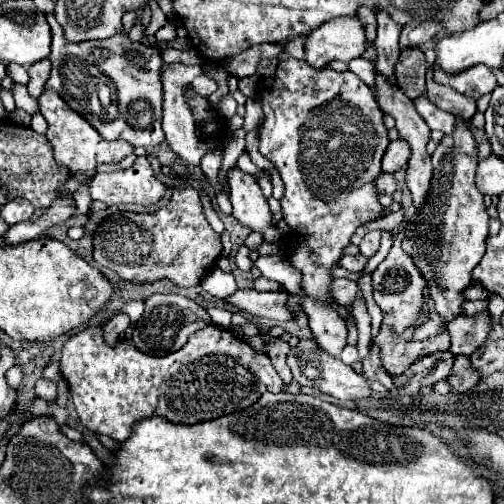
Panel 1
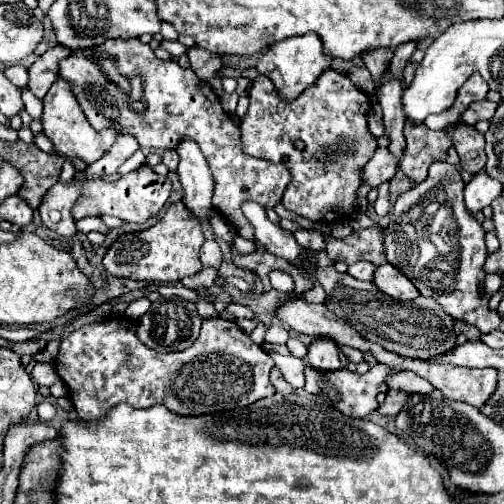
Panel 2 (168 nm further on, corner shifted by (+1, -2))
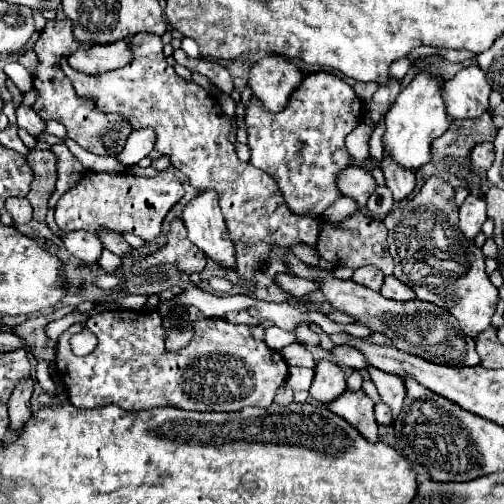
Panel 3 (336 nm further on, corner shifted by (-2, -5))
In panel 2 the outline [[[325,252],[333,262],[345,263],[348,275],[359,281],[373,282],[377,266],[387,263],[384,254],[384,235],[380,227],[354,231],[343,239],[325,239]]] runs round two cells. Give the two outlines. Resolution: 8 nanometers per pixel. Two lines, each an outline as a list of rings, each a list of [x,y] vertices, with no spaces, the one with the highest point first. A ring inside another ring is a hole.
[[[377,226],[354,231],[343,239],[331,236],[325,239],[325,243],[325,252],[333,262],[341,261],[350,265],[356,261],[366,260],[376,266],[387,263],[384,254],[384,235]]]
[[[362,260],[356,261],[347,265],[348,275],[359,279],[359,281],[373,282],[373,275],[376,270],[376,265],[370,263],[370,261]]]

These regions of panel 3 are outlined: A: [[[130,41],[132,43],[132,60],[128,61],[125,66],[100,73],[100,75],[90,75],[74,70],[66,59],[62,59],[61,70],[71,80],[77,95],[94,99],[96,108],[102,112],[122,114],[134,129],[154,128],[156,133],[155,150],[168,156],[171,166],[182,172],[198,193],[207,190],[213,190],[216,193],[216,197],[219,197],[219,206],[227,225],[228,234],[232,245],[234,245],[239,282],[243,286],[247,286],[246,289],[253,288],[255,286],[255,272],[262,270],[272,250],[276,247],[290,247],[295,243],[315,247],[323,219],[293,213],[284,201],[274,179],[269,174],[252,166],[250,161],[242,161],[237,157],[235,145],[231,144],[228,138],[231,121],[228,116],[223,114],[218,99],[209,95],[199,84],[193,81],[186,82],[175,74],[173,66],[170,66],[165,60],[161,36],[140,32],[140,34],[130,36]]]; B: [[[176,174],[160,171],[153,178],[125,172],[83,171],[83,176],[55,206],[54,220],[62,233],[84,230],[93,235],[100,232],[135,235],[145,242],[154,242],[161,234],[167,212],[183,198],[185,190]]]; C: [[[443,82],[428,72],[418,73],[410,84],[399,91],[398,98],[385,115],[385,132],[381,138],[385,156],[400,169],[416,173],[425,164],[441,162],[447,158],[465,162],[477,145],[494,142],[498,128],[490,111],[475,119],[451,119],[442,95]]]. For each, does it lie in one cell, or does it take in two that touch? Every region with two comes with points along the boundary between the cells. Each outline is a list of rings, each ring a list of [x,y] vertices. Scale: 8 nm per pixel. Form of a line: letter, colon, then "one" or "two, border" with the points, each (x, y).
A: one
B: one
C: two, border (452, 119), (446, 130), (430, 145), (432, 160)

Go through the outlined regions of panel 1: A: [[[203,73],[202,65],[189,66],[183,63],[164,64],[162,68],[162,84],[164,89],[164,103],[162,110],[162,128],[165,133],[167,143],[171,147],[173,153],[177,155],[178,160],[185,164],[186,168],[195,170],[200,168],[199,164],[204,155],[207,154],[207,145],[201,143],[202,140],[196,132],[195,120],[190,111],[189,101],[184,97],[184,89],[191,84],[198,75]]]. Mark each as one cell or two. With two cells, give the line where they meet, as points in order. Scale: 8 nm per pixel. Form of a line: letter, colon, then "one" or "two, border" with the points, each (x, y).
A: one

